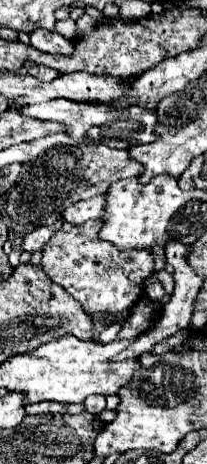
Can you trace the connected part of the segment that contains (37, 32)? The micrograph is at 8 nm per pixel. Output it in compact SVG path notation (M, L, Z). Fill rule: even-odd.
M38 27L30 33L30 45L40 49L40 51L46 51L46 53L60 53L60 55L68 55L74 51L72 41L64 39L56 31L48 31L42 27Z

